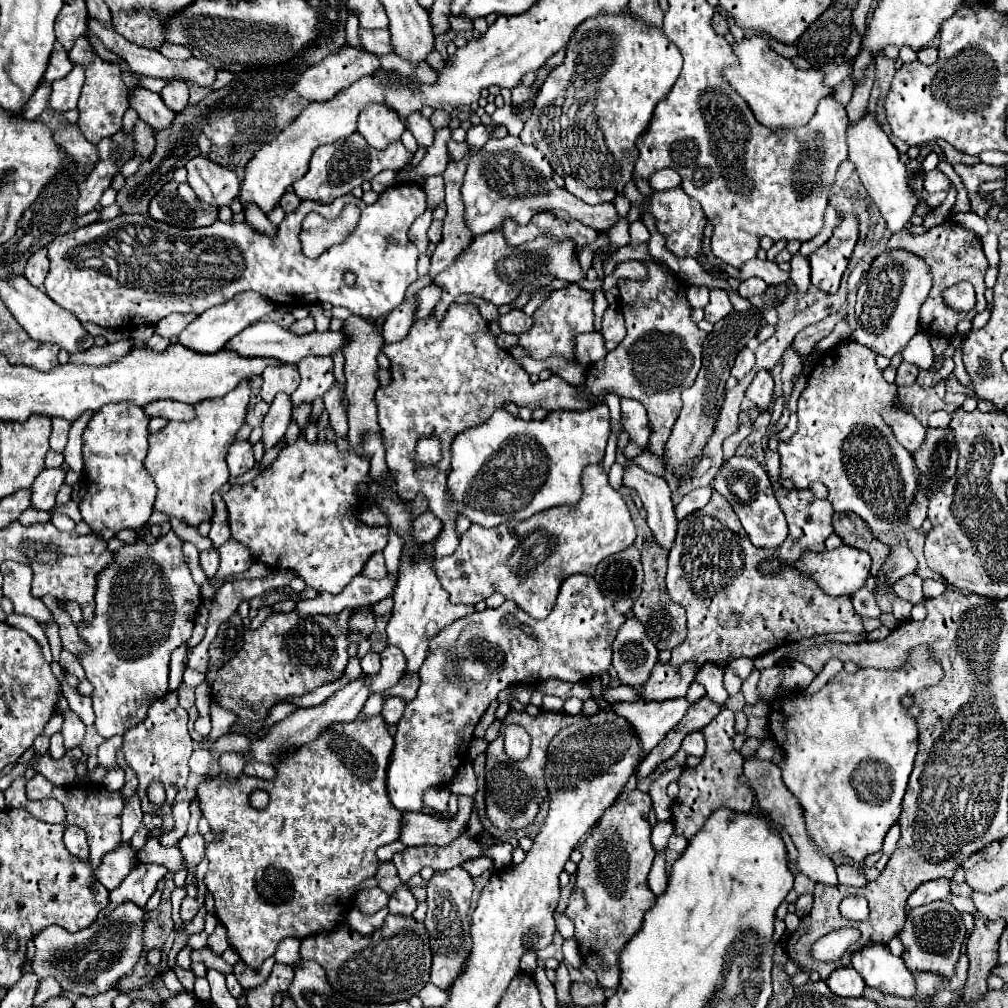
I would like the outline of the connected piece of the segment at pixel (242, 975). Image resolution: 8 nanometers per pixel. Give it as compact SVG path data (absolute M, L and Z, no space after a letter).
M270 957L270 959L266 959L258 969L250 969L246 963L238 961L238 963L234 965L234 975L236 975L238 983L240 983L246 991L248 991L248 989L256 989L258 985L262 985L262 983L270 977L270 971L272 971L274 963L276 963L276 959Z

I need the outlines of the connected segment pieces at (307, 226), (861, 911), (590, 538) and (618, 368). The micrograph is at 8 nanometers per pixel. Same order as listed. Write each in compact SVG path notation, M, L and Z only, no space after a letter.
M344 207L344 211L340 213L338 219L328 221L322 215L310 213L304 219L304 227L302 227L302 251L306 257L318 257L320 253L324 253L328 247L342 243L346 239L346 235L350 235L358 223L360 211L358 207Z
M846 897L846 901L840 903L840 911L846 919L862 921L862 919L868 917L868 901L866 899L856 899L856 897Z
M598 463L584 469L584 495L574 507L550 507L538 515L532 515L530 519L506 521L494 529L484 529L472 523L470 529L462 533L458 549L444 559L436 559L434 569L442 587L450 593L452 603L476 605L478 601L488 599L492 593L502 593L506 599L514 601L528 615L544 619L552 611L558 587L566 577L574 573L594 575L600 559L624 551L634 543L634 539L636 539L636 527L630 517L626 499L622 499L622 495L610 487L608 475Z
M646 261L646 267L650 273L644 283L626 281L620 285L620 307L626 319L628 335L602 361L588 367L586 387L592 395L608 391L616 393L618 397L640 401L648 411L652 429L648 451L662 457L664 445L682 409L680 391L690 387L700 371L700 355L706 333L692 321L692 307L688 299L678 297L686 295L686 285L674 275L668 275L660 261Z

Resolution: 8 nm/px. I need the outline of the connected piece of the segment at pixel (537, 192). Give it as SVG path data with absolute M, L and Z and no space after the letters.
M504 137L504 139L490 139L482 151L478 151L470 163L468 163L468 171L464 177L464 185L462 185L462 197L464 197L464 205L466 205L466 225L470 227L470 231L474 235L480 233L488 233L496 227L500 227L504 223L506 217L512 217L518 223L528 223L532 219L534 213L538 211L550 211L554 215L558 215L560 219L578 219L584 225L590 225L598 231L612 227L618 221L618 213L614 203L598 203L598 205L586 205L584 201L580 201L578 197L570 195L566 189L558 187L552 181L552 167L548 163L548 159L532 145L524 145L520 141L520 137Z

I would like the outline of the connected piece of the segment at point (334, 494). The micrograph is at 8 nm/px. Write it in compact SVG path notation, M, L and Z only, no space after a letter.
M300 437L294 445L286 445L272 467L268 467L262 475L246 485L230 487L228 493L222 495L228 507L228 523L232 529L232 537L250 547L252 555L270 565L296 571L298 577L306 581L308 587L316 589L318 593L340 593L356 575L362 573L366 559L370 555L384 551L388 543L387 526L368 526L358 521L358 501L354 497L358 483L370 485L368 475L370 463L368 459L360 457L354 449L342 453L336 443L308 443Z

